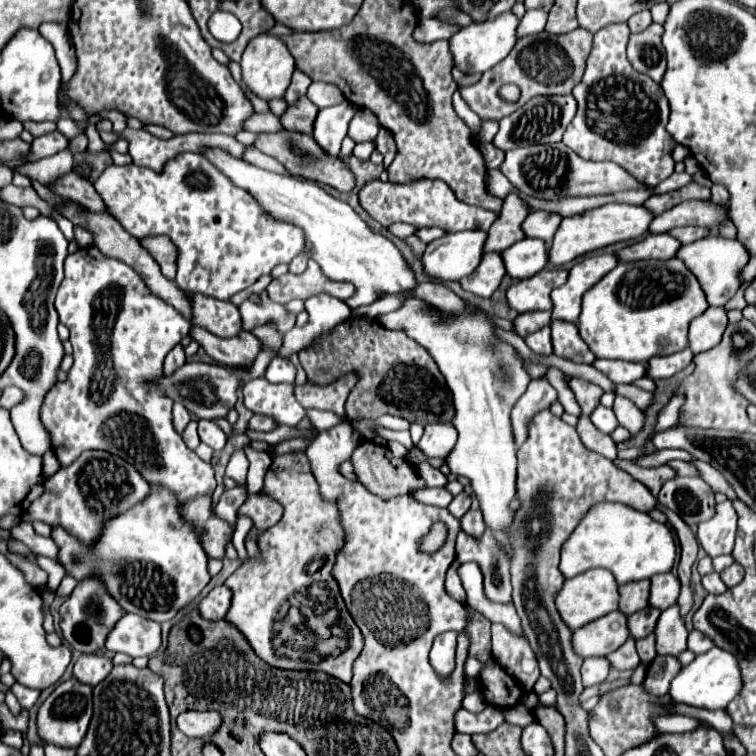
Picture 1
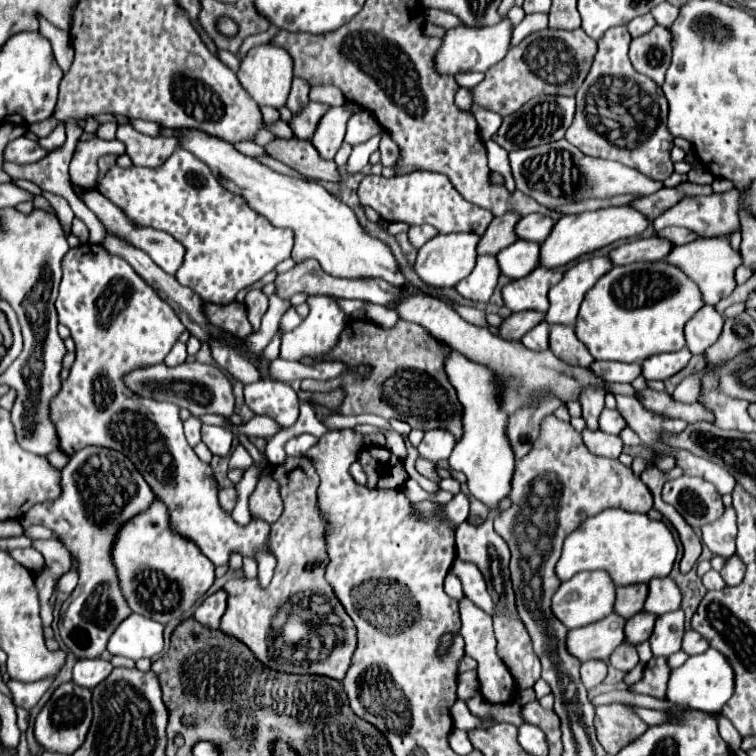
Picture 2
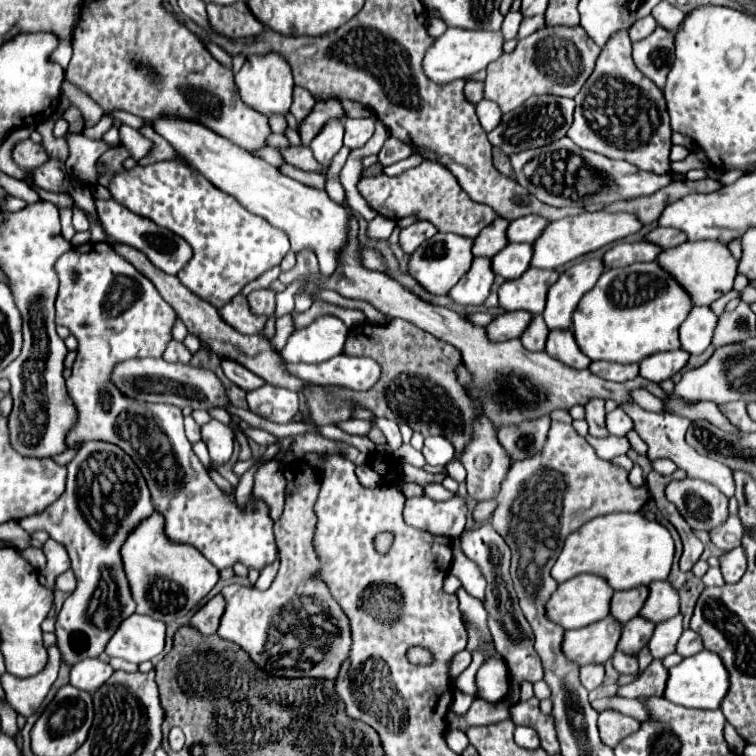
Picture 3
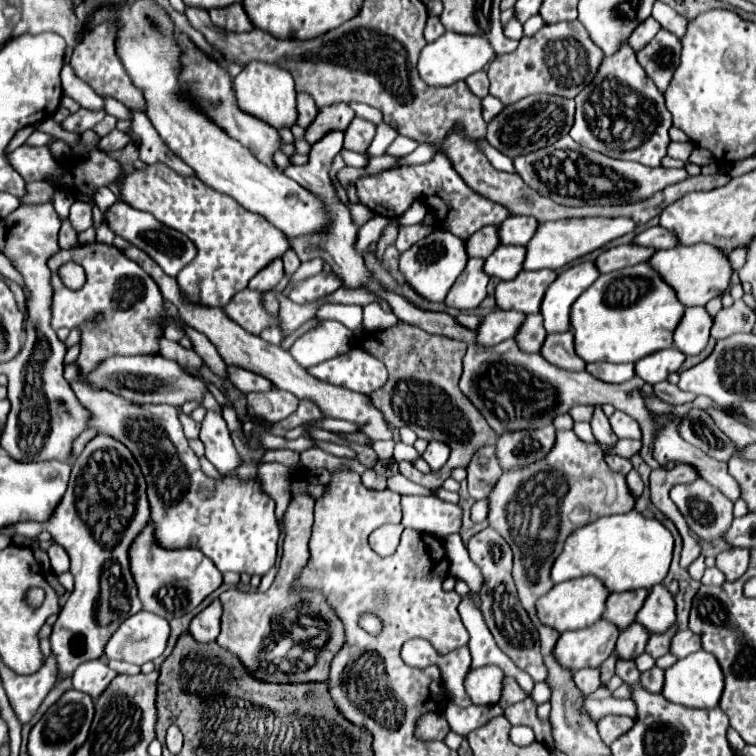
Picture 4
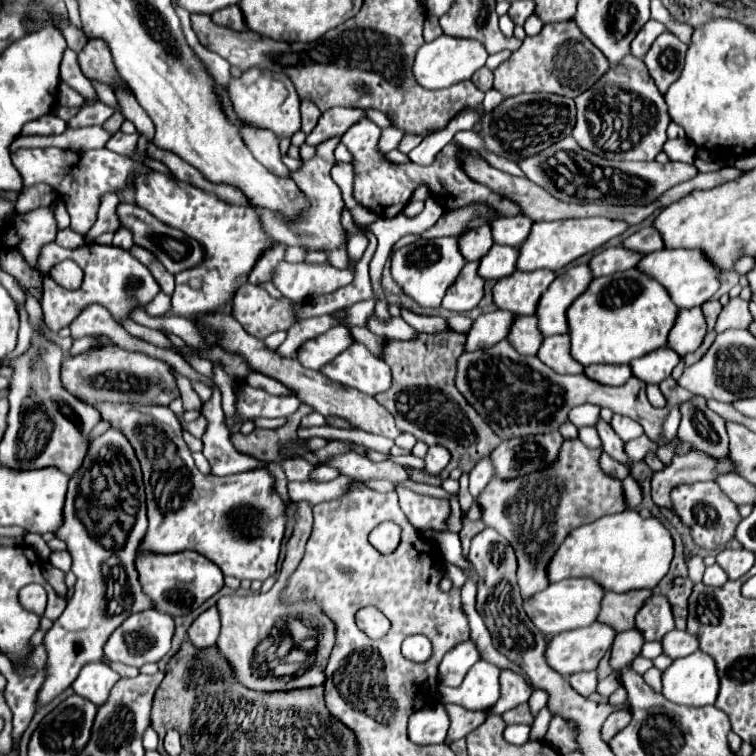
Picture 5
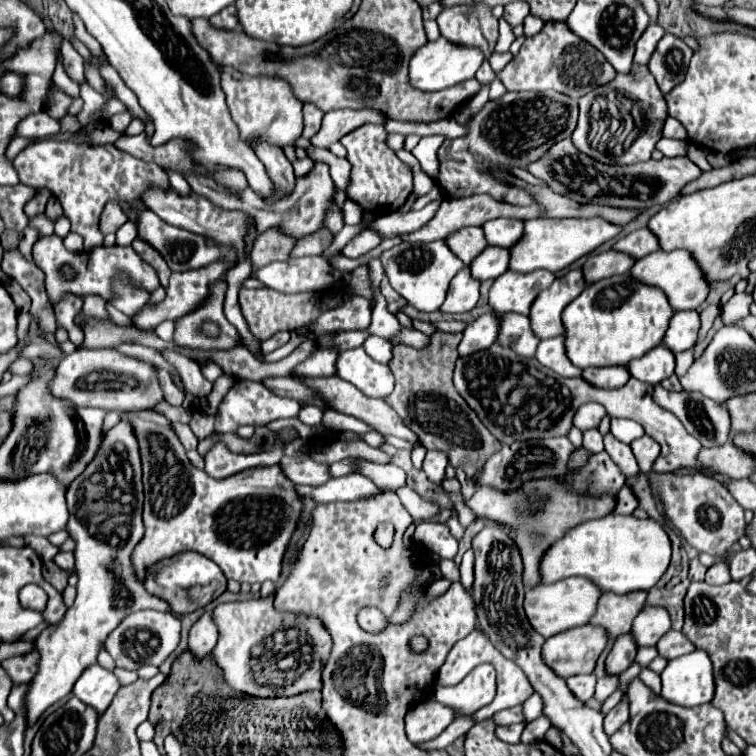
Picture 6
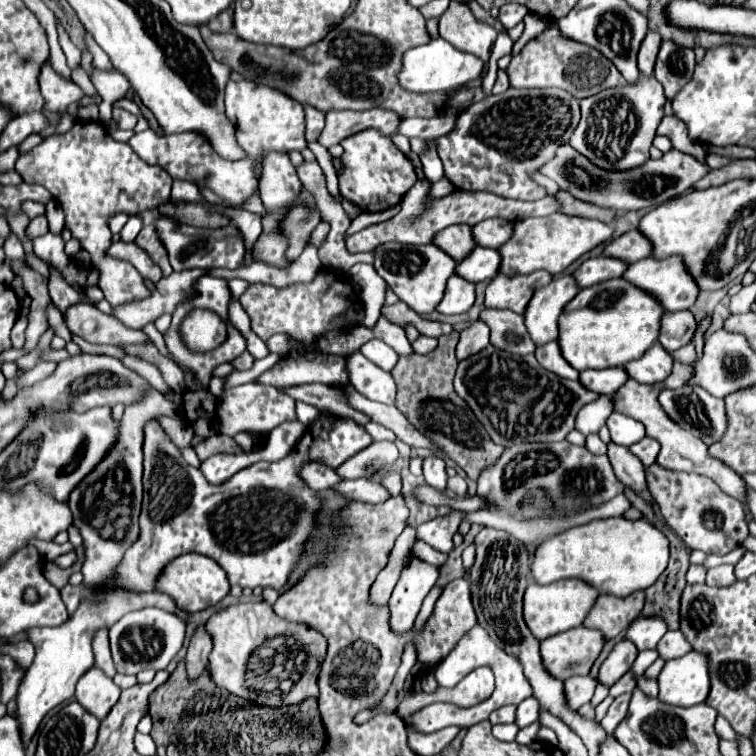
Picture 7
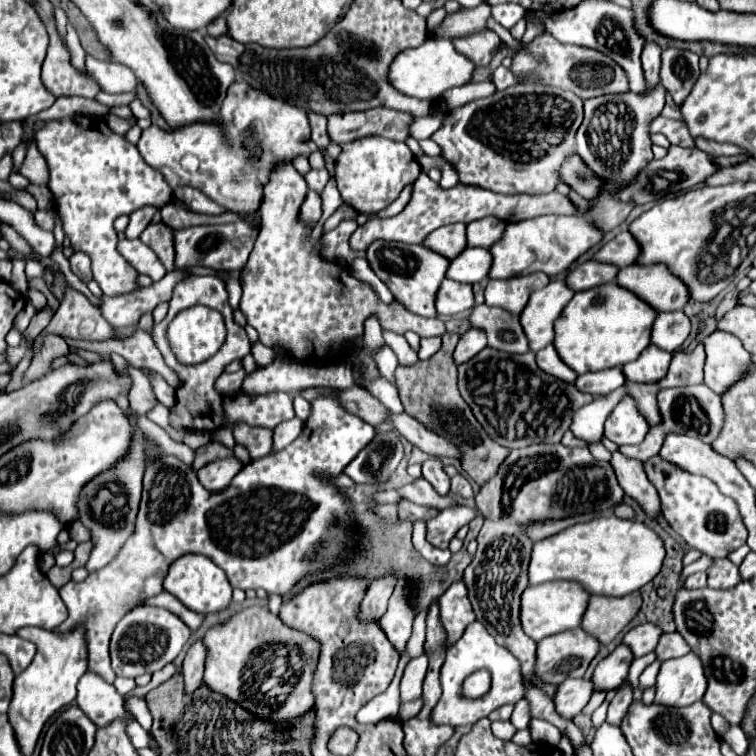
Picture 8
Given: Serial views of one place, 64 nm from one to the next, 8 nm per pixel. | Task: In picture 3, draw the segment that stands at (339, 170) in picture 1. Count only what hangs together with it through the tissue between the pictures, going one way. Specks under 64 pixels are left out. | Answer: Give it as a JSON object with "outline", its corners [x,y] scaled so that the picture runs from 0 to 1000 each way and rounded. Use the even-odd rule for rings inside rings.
{"outline":[[[384,193],[384,196],[370,198],[370,201],[373,201],[373,206],[376,206],[376,212],[381,217],[386,217],[386,220],[392,220],[397,225],[405,225],[405,228],[407,225],[413,225],[413,228],[431,228],[429,222],[421,220],[421,214],[415,212],[415,206],[413,206],[413,201],[410,201],[407,193],[397,193],[397,196]]]}

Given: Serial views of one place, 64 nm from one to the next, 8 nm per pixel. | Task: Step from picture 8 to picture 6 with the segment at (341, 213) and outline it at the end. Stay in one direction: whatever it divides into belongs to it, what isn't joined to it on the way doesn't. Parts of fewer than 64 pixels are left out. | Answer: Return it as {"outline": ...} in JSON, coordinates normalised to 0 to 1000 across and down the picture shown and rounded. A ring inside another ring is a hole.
{"outline":[[[426,302],[423,307],[402,312],[399,317],[394,317],[392,328],[386,331],[386,341],[407,339],[407,336],[426,336],[437,323],[439,323],[439,310],[431,302]]]}

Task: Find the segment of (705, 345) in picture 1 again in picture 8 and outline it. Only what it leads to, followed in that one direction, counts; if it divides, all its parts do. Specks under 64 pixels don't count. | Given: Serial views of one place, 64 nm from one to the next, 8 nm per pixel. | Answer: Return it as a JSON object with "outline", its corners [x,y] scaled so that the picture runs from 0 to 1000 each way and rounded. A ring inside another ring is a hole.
{"outline":[[[873,413],[862,431],[862,455],[892,466],[913,442],[913,423],[905,413]]]}

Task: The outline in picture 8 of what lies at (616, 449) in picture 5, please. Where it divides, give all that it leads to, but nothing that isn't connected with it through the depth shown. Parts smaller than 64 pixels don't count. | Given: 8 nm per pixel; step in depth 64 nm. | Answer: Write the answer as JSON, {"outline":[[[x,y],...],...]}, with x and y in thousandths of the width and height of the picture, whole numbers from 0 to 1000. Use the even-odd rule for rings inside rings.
{"outline":[[[812,598],[807,614],[817,630],[817,640],[825,648],[825,653],[836,656],[860,685],[876,683],[876,672],[870,667],[870,651],[865,651],[865,643],[860,640],[860,635],[854,635],[849,611],[833,608],[820,598]]]}

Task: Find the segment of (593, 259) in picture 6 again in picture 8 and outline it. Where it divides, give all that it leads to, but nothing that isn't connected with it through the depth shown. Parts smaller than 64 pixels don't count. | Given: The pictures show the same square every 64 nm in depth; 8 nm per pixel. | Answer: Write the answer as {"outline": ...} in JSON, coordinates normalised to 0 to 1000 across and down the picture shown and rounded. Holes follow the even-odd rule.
{"outline":[[[778,344],[751,360],[749,378],[757,381],[759,386],[770,386],[770,384],[780,384],[786,378],[796,378],[796,376],[810,373],[815,368],[815,362],[817,362],[817,354],[812,354],[810,349]]]}

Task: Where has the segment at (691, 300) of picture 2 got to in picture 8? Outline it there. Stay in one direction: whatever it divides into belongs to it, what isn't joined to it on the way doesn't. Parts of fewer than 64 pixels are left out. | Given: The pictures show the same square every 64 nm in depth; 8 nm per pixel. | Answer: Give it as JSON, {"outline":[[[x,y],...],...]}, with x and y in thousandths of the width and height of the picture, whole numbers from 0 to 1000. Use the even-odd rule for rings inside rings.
{"outline":[[[812,373],[762,386],[733,426],[733,460],[743,479],[762,495],[786,492],[783,484],[788,489],[825,484],[841,476],[860,455],[865,418],[868,413],[852,397],[844,397],[844,392],[828,386],[828,381],[817,381]]]}

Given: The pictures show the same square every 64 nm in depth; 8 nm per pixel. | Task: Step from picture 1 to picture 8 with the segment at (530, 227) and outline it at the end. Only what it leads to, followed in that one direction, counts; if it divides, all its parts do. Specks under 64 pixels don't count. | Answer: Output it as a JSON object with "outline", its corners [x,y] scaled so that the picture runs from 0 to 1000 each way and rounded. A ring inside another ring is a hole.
{"outline":[[[653,286],[627,291],[616,299],[616,317],[619,325],[635,325],[635,328],[648,328],[656,317],[661,317],[664,307],[669,302],[667,291],[659,291]]]}

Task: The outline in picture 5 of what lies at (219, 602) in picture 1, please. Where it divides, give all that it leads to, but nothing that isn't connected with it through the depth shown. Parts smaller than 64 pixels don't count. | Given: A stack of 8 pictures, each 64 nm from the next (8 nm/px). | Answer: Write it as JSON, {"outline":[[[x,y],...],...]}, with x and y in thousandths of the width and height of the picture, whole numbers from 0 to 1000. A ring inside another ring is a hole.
{"outline":[[[286,802],[275,804],[272,810],[267,810],[267,812],[254,823],[254,828],[249,831],[249,844],[251,844],[251,849],[254,849],[259,857],[265,857],[265,860],[272,860],[272,857],[278,857],[278,854],[286,854],[288,839],[291,839],[291,817],[288,817]]]}

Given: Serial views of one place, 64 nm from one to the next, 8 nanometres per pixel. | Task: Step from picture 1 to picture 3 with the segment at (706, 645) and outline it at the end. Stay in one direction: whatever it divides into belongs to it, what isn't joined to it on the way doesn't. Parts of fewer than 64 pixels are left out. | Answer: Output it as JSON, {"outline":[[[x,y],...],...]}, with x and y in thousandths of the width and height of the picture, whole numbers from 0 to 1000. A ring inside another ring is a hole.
{"outline":[[[905,833],[902,841],[899,841],[899,847],[897,847],[897,852],[894,852],[894,862],[897,862],[902,870],[915,868],[915,865],[926,862],[929,857],[931,857],[931,854],[929,854],[929,844],[926,844],[926,839],[918,836],[918,833]]]}

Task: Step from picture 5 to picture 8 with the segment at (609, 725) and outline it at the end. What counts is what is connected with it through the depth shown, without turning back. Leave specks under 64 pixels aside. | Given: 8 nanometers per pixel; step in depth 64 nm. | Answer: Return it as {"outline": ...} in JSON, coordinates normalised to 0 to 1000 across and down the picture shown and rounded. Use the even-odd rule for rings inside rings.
{"outline":[[[825,902],[823,910],[817,910],[812,926],[804,934],[804,950],[802,950],[802,955],[807,955],[807,958],[823,955],[823,950],[828,947],[833,931],[836,931],[836,905]]]}

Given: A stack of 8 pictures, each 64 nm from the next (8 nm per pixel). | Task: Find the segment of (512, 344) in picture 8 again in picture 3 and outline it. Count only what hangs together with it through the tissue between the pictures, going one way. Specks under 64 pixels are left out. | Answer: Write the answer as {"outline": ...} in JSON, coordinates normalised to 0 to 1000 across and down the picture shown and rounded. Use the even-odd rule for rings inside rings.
{"outline":[[[706,418],[704,426],[698,429],[696,439],[688,444],[690,450],[690,458],[701,466],[714,466],[720,463],[720,455],[722,455],[722,444],[725,444],[725,434],[717,423],[717,418]]]}

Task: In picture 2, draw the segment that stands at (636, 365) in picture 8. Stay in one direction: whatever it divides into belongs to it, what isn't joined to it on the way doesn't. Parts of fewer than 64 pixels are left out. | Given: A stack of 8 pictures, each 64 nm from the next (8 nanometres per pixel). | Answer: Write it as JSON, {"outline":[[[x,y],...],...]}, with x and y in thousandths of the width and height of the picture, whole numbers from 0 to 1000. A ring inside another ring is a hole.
{"outline":[[[910,460],[884,468],[865,468],[849,479],[849,497],[854,503],[884,503],[910,481],[913,471],[915,468]]]}

